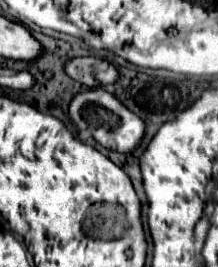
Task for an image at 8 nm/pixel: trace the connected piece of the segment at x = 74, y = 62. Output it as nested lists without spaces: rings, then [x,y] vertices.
[[[72,58],[64,64],[64,70],[70,78],[78,80],[80,84],[86,84],[90,88],[96,88],[100,84],[112,84],[118,78],[116,68],[100,58]]]

